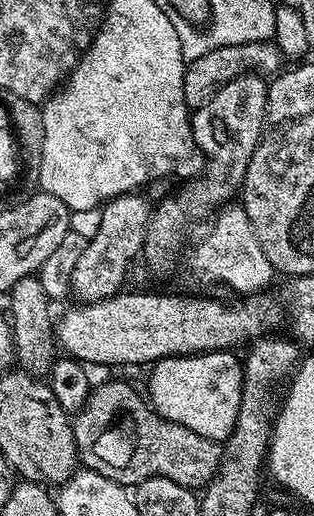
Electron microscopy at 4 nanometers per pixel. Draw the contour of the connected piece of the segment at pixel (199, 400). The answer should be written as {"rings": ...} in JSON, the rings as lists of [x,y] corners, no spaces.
{"rings":[[[218,349],[187,357],[164,357],[148,370],[147,400],[150,406],[163,419],[179,423],[189,431],[195,431],[195,435],[223,443],[231,435],[235,419],[239,419],[243,391],[243,361],[235,354],[227,349]]]}

